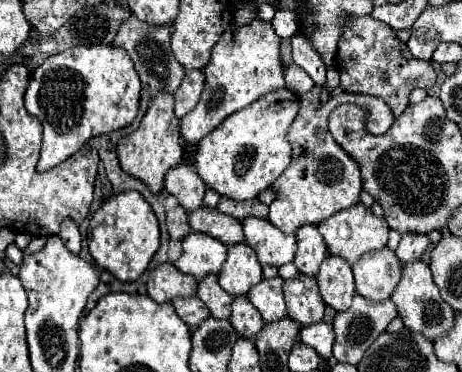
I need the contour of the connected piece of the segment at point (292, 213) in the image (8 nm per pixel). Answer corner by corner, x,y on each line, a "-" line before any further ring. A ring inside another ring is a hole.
313,87
309,93
301,95
301,111
289,129
289,143
293,147
293,157
289,167
273,183
277,191
275,201
271,203
269,221
283,233
295,233
303,225
319,225
323,219
349,209
359,203
361,193
361,171
359,165
329,137
329,115
339,103
355,103
367,111
365,129
373,135
383,135
395,121
387,103
377,97
361,93
341,93
331,97
327,103
319,103
321,87

